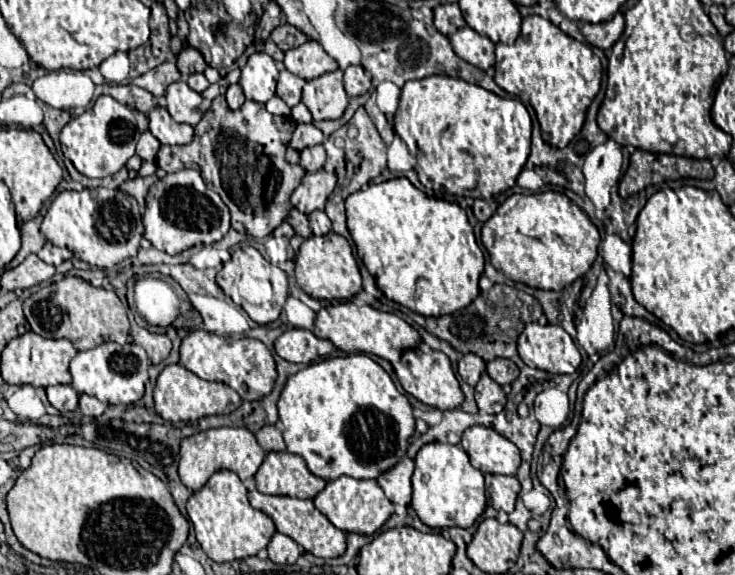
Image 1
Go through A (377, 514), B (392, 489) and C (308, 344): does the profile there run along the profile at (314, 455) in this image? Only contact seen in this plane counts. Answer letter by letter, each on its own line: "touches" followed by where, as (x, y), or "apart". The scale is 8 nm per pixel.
A: touches (351, 477)
B: touches (391, 467)
C: touches (317, 360)

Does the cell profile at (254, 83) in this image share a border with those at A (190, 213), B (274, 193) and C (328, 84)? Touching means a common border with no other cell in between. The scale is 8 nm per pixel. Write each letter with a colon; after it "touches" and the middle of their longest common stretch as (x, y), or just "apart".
A: apart
B: touches (256, 101)
C: apart

